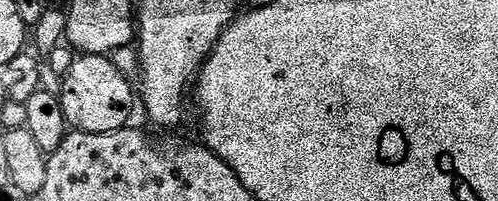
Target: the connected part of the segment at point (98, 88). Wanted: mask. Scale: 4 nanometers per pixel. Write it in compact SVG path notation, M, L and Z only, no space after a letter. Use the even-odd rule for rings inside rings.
M80 55L61 83L64 84L58 87L58 94L69 128L86 133L114 133L133 122L132 110L138 107L133 80L123 75L109 56Z

